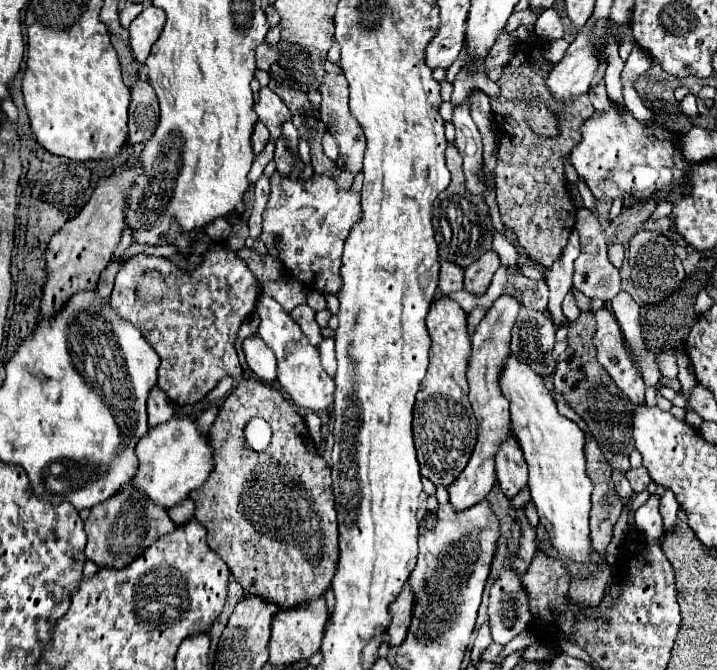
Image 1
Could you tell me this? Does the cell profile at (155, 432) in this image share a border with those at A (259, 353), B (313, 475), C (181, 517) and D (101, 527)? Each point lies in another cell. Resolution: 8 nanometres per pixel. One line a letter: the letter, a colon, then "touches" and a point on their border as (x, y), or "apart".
A: apart
B: touches (210, 471)
C: touches (177, 504)
D: touches (147, 497)

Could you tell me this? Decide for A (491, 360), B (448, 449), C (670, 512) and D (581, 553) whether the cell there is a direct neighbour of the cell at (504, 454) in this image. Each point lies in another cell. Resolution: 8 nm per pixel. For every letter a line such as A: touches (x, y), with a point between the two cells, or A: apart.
A: touches (495, 456)
B: apart
C: apart
D: touches (523, 454)

